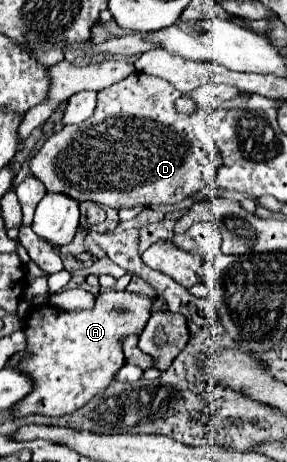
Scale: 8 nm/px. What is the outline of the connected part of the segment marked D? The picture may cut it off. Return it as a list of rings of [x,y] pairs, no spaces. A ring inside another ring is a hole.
[[[135,72],[97,94],[97,108],[91,118],[81,124],[63,126],[59,132],[49,136],[43,148],[33,156],[31,172],[43,180],[47,192],[63,192],[77,202],[93,200],[115,210],[183,202],[185,198],[191,198],[205,190],[219,172],[217,165],[221,164],[223,156],[213,140],[209,116],[221,108],[223,102],[233,100],[241,94],[245,92],[227,84],[201,86],[191,92],[191,98],[197,104],[197,112],[191,116],[179,116],[175,112],[175,100],[181,94],[161,78]]]

